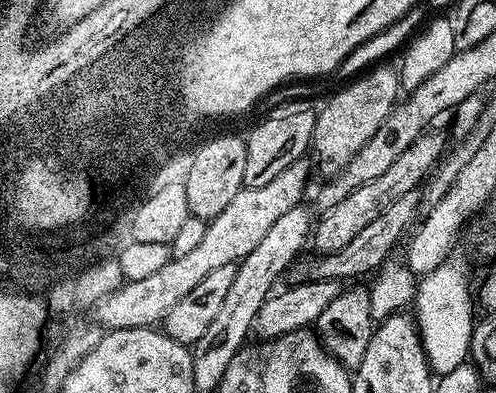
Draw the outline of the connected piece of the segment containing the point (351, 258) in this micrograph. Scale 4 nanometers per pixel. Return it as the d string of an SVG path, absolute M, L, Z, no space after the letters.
M419 189L401 195L396 201L389 203L389 207L385 207L385 211L381 211L381 215L377 215L377 219L373 219L369 227L364 227L339 253L330 254L326 259L320 260L323 261L320 265L309 266L306 276L316 281L334 281L344 279L343 277L363 277L371 272L374 274L390 258L387 256L394 251L403 232L405 235L420 216L419 205L421 206Z

